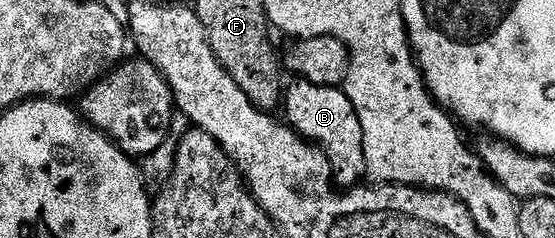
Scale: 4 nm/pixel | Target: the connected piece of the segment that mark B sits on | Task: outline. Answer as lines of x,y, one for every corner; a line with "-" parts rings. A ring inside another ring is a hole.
297,78
282,95
283,118
288,126
296,130
309,143
315,143
328,159
332,170
332,181
337,188
351,189
365,178
366,149
362,121
350,101
350,97
339,86
311,84
305,78

